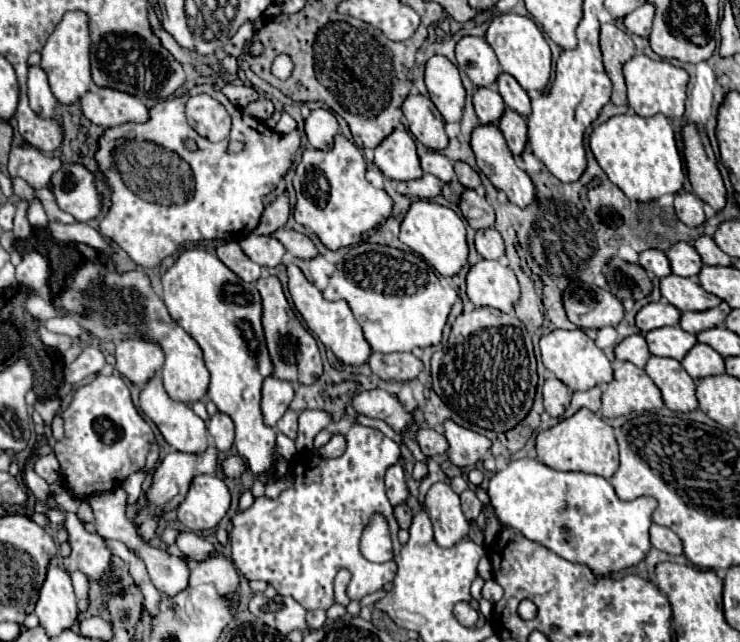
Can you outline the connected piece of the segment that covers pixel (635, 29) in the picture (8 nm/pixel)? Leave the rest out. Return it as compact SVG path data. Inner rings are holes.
M645 2L641 8L635 8L629 16L625 16L623 24L625 24L625 28L627 28L629 32L647 38L649 32L651 32L653 14L655 14L655 8L653 8L649 2Z

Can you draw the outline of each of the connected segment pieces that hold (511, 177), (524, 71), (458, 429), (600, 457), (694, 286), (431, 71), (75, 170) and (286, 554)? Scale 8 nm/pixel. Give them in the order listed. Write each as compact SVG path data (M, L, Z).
M477 124L473 130L471 130L471 148L473 148L473 154L475 154L475 160L477 160L477 166L481 168L481 172L487 176L487 178L493 178L491 184L499 190L503 190L507 194L507 198L517 204L519 208L525 208L527 204L533 202L535 198L535 190L533 190L533 182L529 178L529 174L525 170L521 170L515 160L513 160L513 154L509 152L507 144L505 144L505 138L501 134L501 130L495 126L495 124Z
M501 14L493 18L493 22L487 28L485 40L495 50L497 60L503 68L503 72L511 74L523 90L543 90L549 84L551 76L551 50L545 42L545 36L537 28L537 24L529 16L519 14Z
M445 420L445 438L449 442L449 458L455 466L463 468L481 460L491 448L491 440L483 434L467 430L453 420Z
M581 408L571 418L565 418L559 424L539 432L535 450L537 450L537 460L551 466L553 470L563 470L563 472L587 472L609 480L619 466L613 428L587 408Z
M675 274L661 278L661 296L681 312L709 310L721 302L717 296L705 292L695 278L681 278Z
M441 54L431 56L425 64L425 86L441 116L447 122L459 122L465 104L465 88L457 66Z
M65 164L53 176L53 196L57 206L77 222L87 222L99 214L99 196L93 174L81 164Z
M353 424L347 434L347 450L339 458L321 458L315 452L297 452L295 458L291 460L291 470L293 470L293 484L285 488L277 498L265 498L259 496L255 498L253 506L237 516L231 518L233 530L231 530L231 546L233 546L233 562L235 566L245 574L247 580L263 580L271 584L277 594L283 596L293 596L301 606L307 610L327 610L333 606L333 580L341 568L351 572L351 582L347 586L347 596L351 600L361 600L365 594L371 594L383 584L391 582L397 572L395 560L391 562L369 562L365 556L359 552L359 538L363 530L367 528L369 520L375 514L381 514L391 532L391 542L393 542L393 554L401 550L401 542L397 540L397 522L393 518L393 506L389 504L385 496L385 486L383 486L383 476L385 470L399 462L399 444L391 438L387 438L383 432L375 428L365 428L359 424Z

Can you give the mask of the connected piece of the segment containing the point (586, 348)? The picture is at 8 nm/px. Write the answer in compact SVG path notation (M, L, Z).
M553 330L545 336L541 336L541 358L543 366L555 374L565 386L571 390L589 390L593 386L601 386L613 380L613 368L607 356L595 346L595 342L581 330Z

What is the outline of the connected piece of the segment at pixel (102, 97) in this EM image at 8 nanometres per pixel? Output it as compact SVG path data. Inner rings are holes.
M97 88L95 92L87 92L85 96L81 96L79 104L81 104L81 112L85 118L105 128L125 124L125 122L145 122L147 120L147 106L139 98L129 96L127 92L117 92L115 88Z

